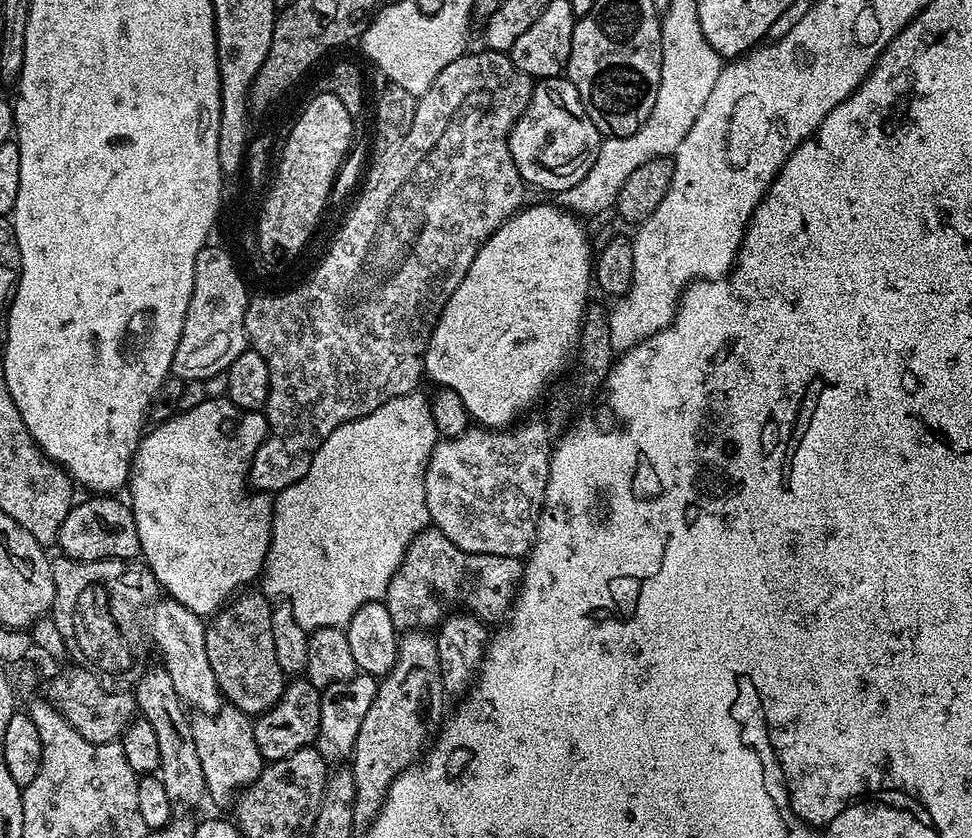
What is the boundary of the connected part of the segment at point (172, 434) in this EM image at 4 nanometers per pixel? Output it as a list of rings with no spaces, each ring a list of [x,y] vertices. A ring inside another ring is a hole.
[[[209,398],[202,406],[180,412],[145,431],[136,448],[126,493],[134,514],[134,526],[138,526],[140,556],[154,574],[157,585],[163,591],[165,588],[171,599],[200,617],[215,616],[264,571],[272,537],[274,500],[262,492],[257,494],[256,500],[244,500],[244,489],[249,487],[248,471],[254,454],[266,437],[268,417],[263,411],[244,412],[227,398]]]

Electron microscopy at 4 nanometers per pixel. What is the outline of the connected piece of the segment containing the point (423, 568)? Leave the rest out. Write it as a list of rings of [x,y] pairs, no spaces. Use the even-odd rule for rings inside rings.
[[[429,526],[420,532],[410,542],[404,555],[404,561],[398,566],[394,578],[390,578],[388,593],[383,603],[390,610],[390,622],[398,630],[432,630],[439,625],[445,616],[449,615],[457,606],[463,611],[477,616],[485,622],[500,622],[507,617],[516,593],[524,579],[524,566],[517,557],[499,556],[498,554],[474,554],[454,546],[446,534],[439,532],[434,526]]]

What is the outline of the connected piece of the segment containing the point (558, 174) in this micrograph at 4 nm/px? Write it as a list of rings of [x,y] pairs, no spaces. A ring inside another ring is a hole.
[[[563,75],[549,76],[535,81],[532,97],[518,122],[510,130],[508,145],[510,158],[518,166],[518,174],[525,185],[541,188],[544,192],[559,194],[578,186],[590,166],[598,158],[601,134],[598,126],[590,122],[578,90]]]

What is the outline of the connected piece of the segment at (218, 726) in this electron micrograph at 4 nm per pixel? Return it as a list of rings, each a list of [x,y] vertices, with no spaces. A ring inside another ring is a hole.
[[[231,706],[221,707],[212,715],[197,715],[191,721],[194,747],[198,750],[208,787],[207,795],[216,804],[224,804],[228,799],[229,803],[237,793],[260,777],[266,761],[258,750],[258,742],[254,742],[253,723],[253,717]]]

